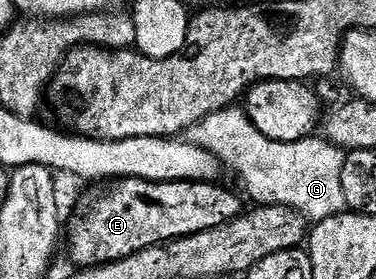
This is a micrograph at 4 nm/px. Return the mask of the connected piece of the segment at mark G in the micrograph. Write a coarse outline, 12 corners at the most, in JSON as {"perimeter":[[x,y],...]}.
{"perimeter":[[245,108],[189,130],[255,206],[314,223],[347,208],[347,154],[256,131]]}

